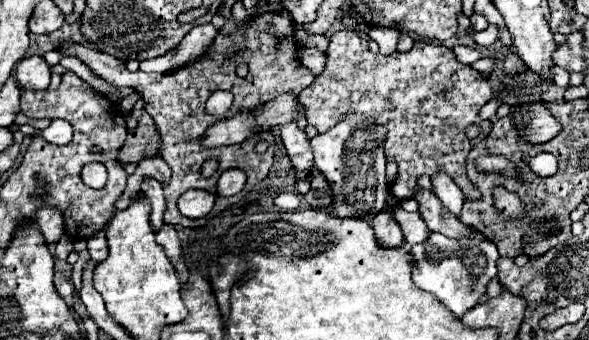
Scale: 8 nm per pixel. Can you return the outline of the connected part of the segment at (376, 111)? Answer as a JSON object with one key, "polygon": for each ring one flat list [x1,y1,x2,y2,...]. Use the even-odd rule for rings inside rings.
{"polygon":[[343,30,331,36,325,70,299,94,299,102,307,108,309,124,317,126,319,132,327,132,349,112,369,114,379,120,389,132,385,154,399,164,399,176,391,184,393,196,401,200,411,198,417,176,433,176,445,170,465,190,465,196,479,198,481,192,465,174,465,162,471,150,465,130,469,124,483,124,489,130,489,122,479,118,479,110,495,92,491,82,481,74,453,74,459,66,449,48,437,48,421,40,405,54,395,52,383,56,369,52,367,40,357,32]]}

